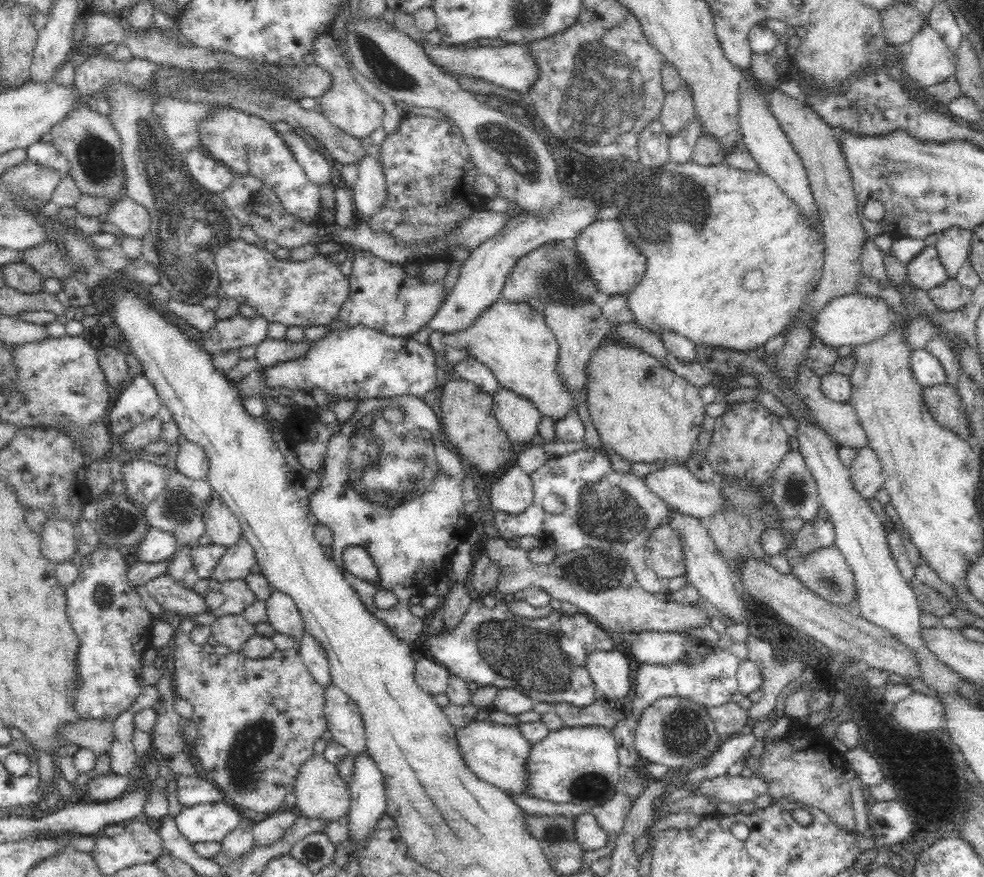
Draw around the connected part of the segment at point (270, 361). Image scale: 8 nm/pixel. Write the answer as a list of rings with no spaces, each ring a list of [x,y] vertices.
[[[284,338],[282,340],[264,340],[258,345],[256,352],[256,360],[258,361],[258,369],[264,367],[272,367],[279,362],[286,362],[299,357],[304,357],[310,350],[312,342],[302,340],[299,342],[288,342]]]

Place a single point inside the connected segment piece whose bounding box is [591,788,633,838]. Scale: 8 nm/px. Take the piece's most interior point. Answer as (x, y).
(612, 815)

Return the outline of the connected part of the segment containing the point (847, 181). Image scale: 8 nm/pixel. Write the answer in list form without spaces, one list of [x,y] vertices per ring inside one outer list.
[[[777,88],[769,89],[768,95],[772,114],[780,123],[780,128],[786,133],[806,169],[825,240],[825,263],[822,276],[816,288],[808,296],[804,308],[782,333],[788,336],[796,325],[804,325],[812,331],[814,337],[815,324],[823,308],[836,297],[857,292],[862,276],[863,244],[869,237],[859,217],[859,204],[853,190],[853,180],[837,131],[824,123],[824,120],[820,119],[820,116],[810,107],[800,103],[798,99],[784,95]]]

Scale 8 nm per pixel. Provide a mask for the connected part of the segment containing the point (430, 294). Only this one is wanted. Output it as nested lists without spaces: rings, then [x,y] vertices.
[[[358,250],[351,255],[353,267],[348,298],[336,318],[326,325],[329,330],[364,325],[389,336],[410,337],[424,327],[440,308],[444,294],[440,281],[424,284],[420,281],[420,274],[407,276],[403,264],[386,262],[367,250]]]

